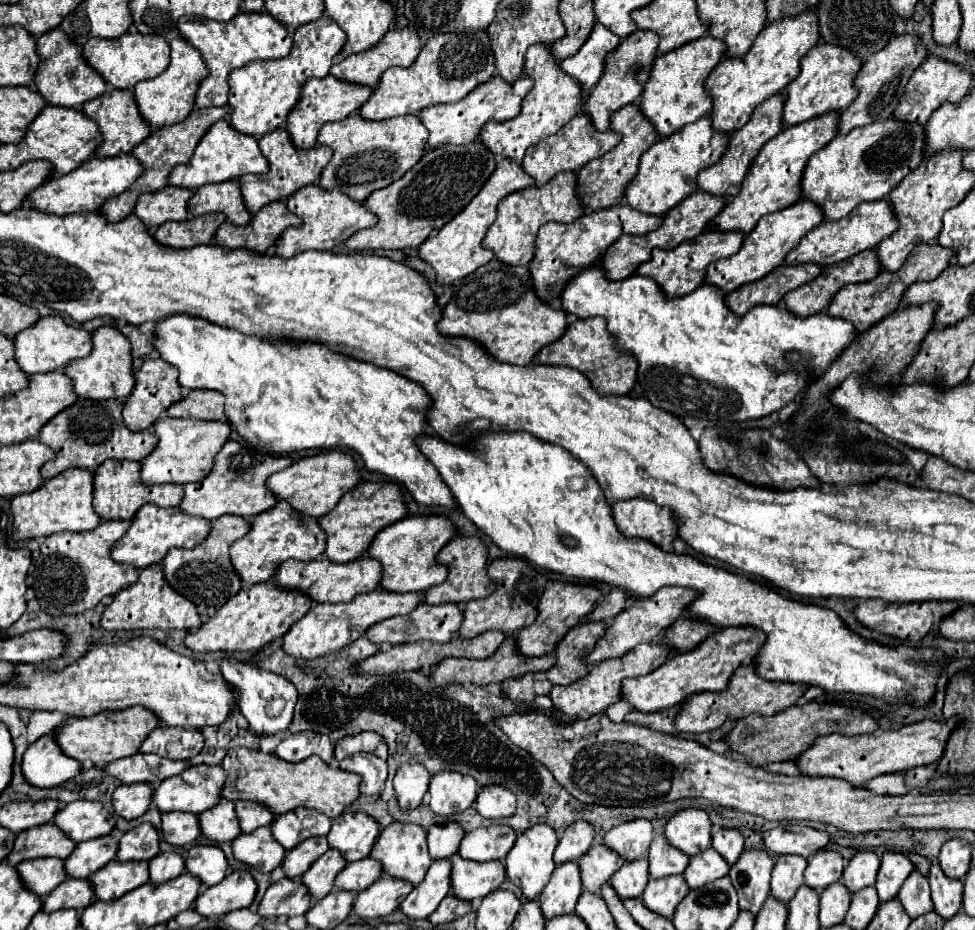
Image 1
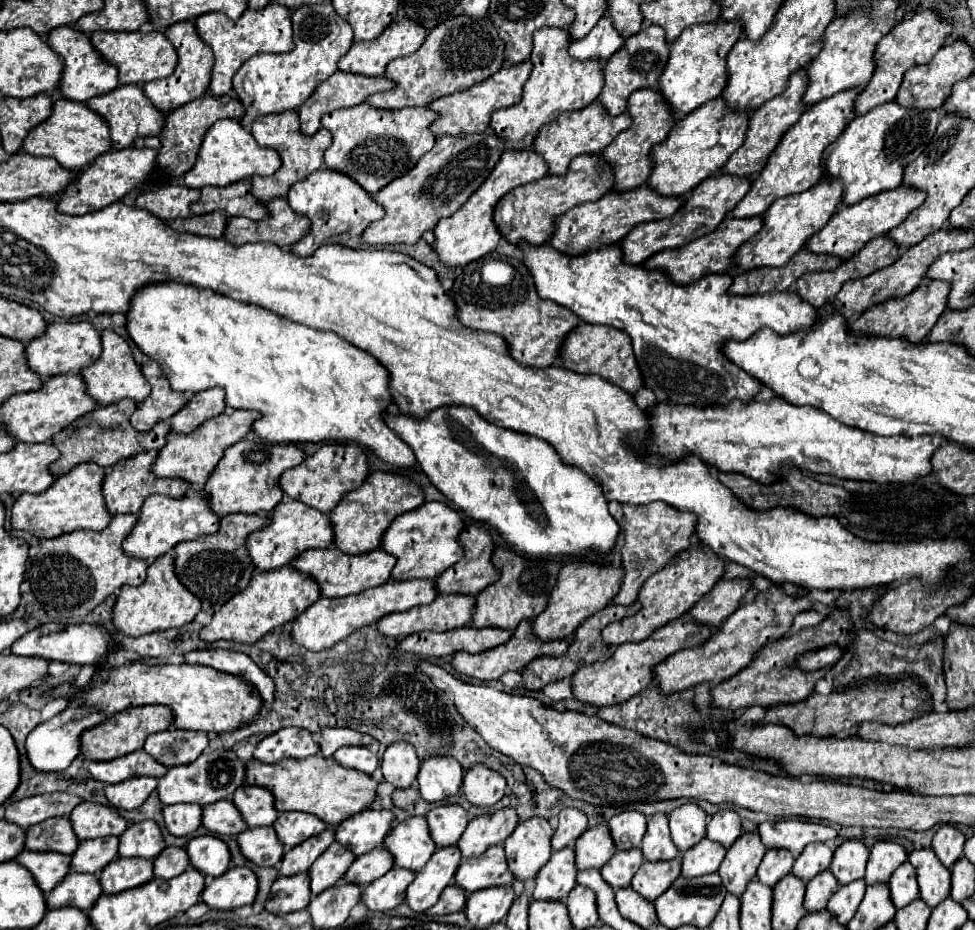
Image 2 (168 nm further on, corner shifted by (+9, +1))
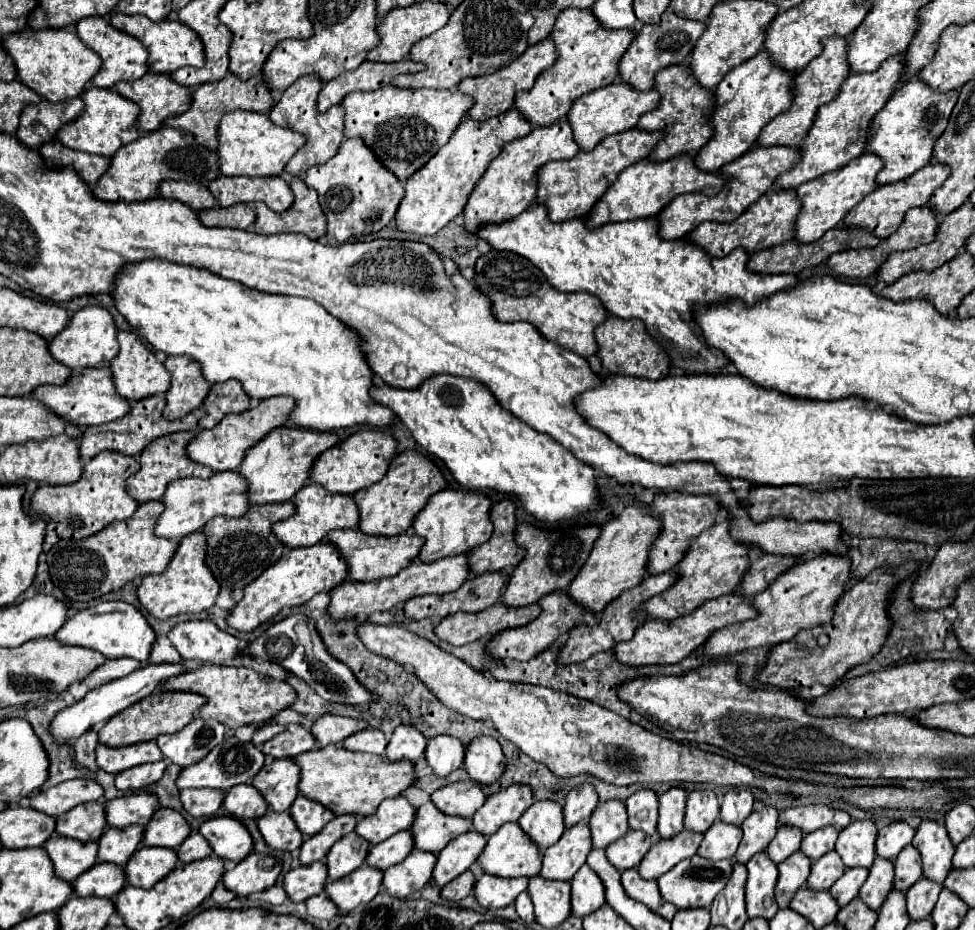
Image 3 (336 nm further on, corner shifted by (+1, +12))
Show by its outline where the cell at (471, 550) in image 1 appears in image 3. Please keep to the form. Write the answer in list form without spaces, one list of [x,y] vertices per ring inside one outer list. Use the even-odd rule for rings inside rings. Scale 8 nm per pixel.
[[[503,499],[499,503],[493,505],[491,509],[491,521],[495,523],[495,531],[491,535],[491,539],[479,547],[475,547],[467,557],[469,557],[469,565],[471,565],[471,575],[481,575],[481,573],[487,573],[487,571],[513,571],[521,559],[525,557],[525,549],[519,547],[515,543],[515,525],[517,525],[517,519],[515,519],[515,501],[513,499]]]

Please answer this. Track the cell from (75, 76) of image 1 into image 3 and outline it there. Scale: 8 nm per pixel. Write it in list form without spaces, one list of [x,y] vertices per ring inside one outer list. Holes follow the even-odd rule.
[[[87,17],[87,19],[79,21],[77,23],[77,35],[81,37],[81,41],[87,47],[95,49],[95,53],[99,53],[99,57],[103,59],[103,67],[93,77],[93,85],[97,85],[97,87],[115,87],[119,81],[137,81],[145,73],[149,73],[147,49],[143,47],[143,43],[139,43],[139,39],[111,27],[111,23],[107,19]]]

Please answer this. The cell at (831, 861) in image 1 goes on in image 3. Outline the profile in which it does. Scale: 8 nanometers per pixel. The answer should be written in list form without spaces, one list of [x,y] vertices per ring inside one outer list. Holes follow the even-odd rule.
[[[821,827],[819,831],[807,833],[801,843],[801,851],[811,859],[817,861],[821,855],[829,853],[835,847],[839,831],[835,827]]]

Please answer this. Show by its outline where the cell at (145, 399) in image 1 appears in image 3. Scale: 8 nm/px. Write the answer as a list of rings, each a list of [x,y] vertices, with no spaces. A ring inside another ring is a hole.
[[[187,355],[167,357],[165,369],[173,375],[173,379],[171,389],[165,395],[167,407],[163,415],[167,419],[181,419],[183,415],[201,407],[211,385],[209,381],[205,381],[199,363],[195,363],[195,359]]]

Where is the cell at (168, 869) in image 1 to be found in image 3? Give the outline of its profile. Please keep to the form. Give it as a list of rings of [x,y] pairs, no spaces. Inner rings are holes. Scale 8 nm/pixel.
[[[193,831],[187,841],[183,841],[177,849],[177,855],[179,855],[179,861],[183,863],[191,863],[191,861],[199,861],[199,859],[205,859],[209,857],[213,851],[211,851],[211,845],[207,843],[207,839],[203,839],[203,835],[199,831]]]

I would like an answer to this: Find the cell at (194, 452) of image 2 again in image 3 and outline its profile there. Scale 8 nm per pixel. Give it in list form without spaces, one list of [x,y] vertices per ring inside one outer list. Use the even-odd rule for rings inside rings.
[[[269,397],[269,399],[263,399],[251,411],[243,411],[243,413],[237,413],[237,415],[227,415],[213,429],[199,431],[197,437],[189,443],[187,453],[189,453],[189,457],[193,461],[211,467],[215,473],[217,471],[237,469],[239,463],[243,461],[243,455],[247,453],[247,449],[251,445],[259,443],[273,429],[283,427],[289,421],[289,415],[291,415],[293,409],[295,409],[295,399],[291,399],[291,397]]]

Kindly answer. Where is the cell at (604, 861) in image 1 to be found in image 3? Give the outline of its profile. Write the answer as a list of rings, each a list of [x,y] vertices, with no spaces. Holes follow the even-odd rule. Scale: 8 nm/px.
[[[609,799],[599,803],[599,807],[591,815],[589,827],[593,835],[593,847],[605,849],[609,843],[617,841],[629,831],[625,803],[619,799]]]

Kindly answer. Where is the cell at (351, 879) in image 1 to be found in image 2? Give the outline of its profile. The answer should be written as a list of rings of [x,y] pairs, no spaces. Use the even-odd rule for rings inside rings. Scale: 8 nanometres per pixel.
[[[377,846],[375,850],[367,852],[365,856],[357,856],[355,858],[355,862],[349,866],[347,874],[343,876],[343,882],[367,886],[369,882],[377,880],[379,876],[383,876],[391,868],[393,868],[391,854],[387,854],[385,848]]]

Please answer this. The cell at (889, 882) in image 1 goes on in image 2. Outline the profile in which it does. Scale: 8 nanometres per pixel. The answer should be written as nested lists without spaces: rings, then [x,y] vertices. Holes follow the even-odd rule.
[[[877,842],[871,848],[869,862],[867,862],[867,872],[865,872],[865,884],[875,886],[875,884],[887,884],[891,874],[907,860],[907,852],[903,846],[895,842]]]

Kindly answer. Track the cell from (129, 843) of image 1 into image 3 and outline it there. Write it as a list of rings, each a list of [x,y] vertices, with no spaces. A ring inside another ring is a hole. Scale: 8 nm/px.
[[[161,807],[155,811],[149,825],[145,827],[143,845],[175,849],[187,839],[189,833],[191,833],[191,827],[179,811]]]

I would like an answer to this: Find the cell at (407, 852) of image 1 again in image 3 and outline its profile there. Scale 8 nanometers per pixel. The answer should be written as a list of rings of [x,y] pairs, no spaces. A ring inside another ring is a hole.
[[[431,801],[417,809],[415,823],[411,825],[415,847],[431,853],[439,853],[457,835],[471,829],[471,819],[443,815]]]

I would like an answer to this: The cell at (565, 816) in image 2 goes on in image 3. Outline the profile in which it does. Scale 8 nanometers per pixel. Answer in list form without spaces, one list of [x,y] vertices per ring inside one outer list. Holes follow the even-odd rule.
[[[583,783],[575,789],[571,789],[565,797],[565,807],[563,807],[565,827],[573,827],[579,821],[589,821],[593,809],[597,805],[599,805],[597,791],[591,783]]]

